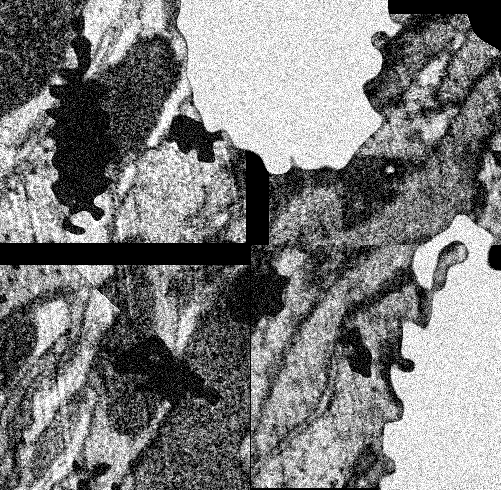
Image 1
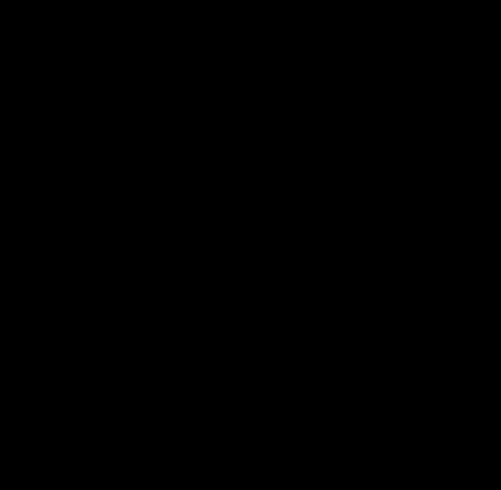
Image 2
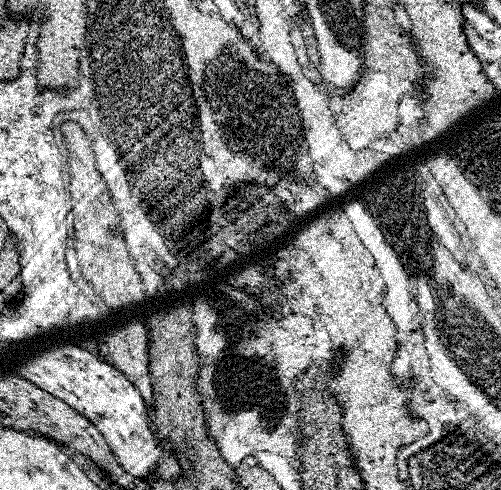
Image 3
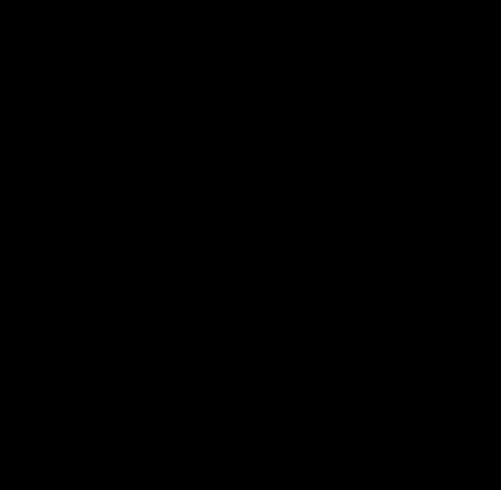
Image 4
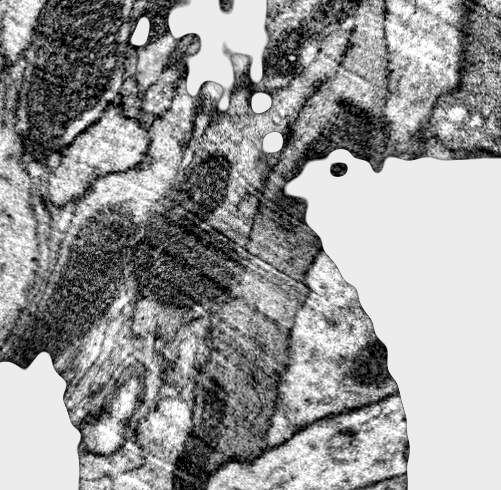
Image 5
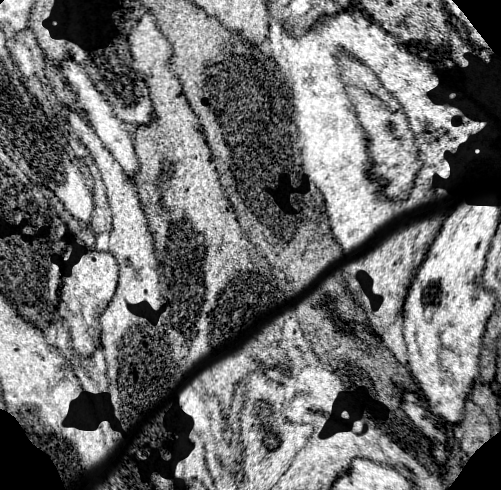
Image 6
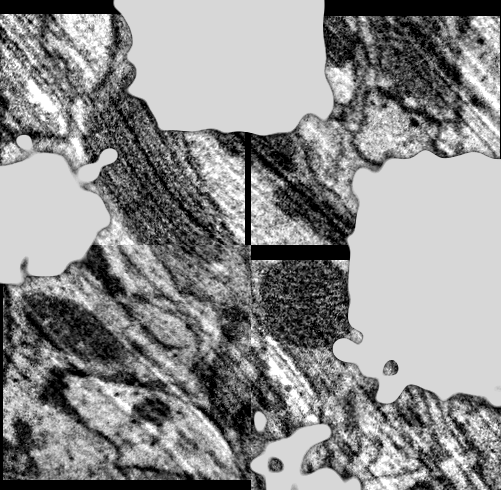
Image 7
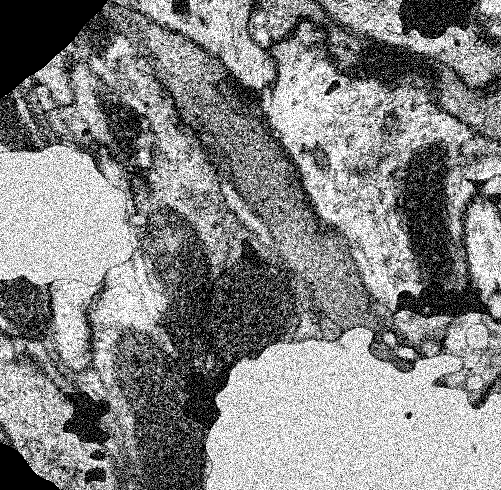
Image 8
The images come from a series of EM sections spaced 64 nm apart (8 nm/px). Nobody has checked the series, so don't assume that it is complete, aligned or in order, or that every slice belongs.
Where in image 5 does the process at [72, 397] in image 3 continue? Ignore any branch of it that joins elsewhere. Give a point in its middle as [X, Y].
[351, 451]

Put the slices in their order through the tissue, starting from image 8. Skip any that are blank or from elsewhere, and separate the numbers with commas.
8, 5, 6, 7, 1, 3

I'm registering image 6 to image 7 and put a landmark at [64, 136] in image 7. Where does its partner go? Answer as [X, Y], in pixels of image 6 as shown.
[293, 30]

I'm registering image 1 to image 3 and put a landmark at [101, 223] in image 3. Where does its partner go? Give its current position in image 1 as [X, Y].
[281, 394]

